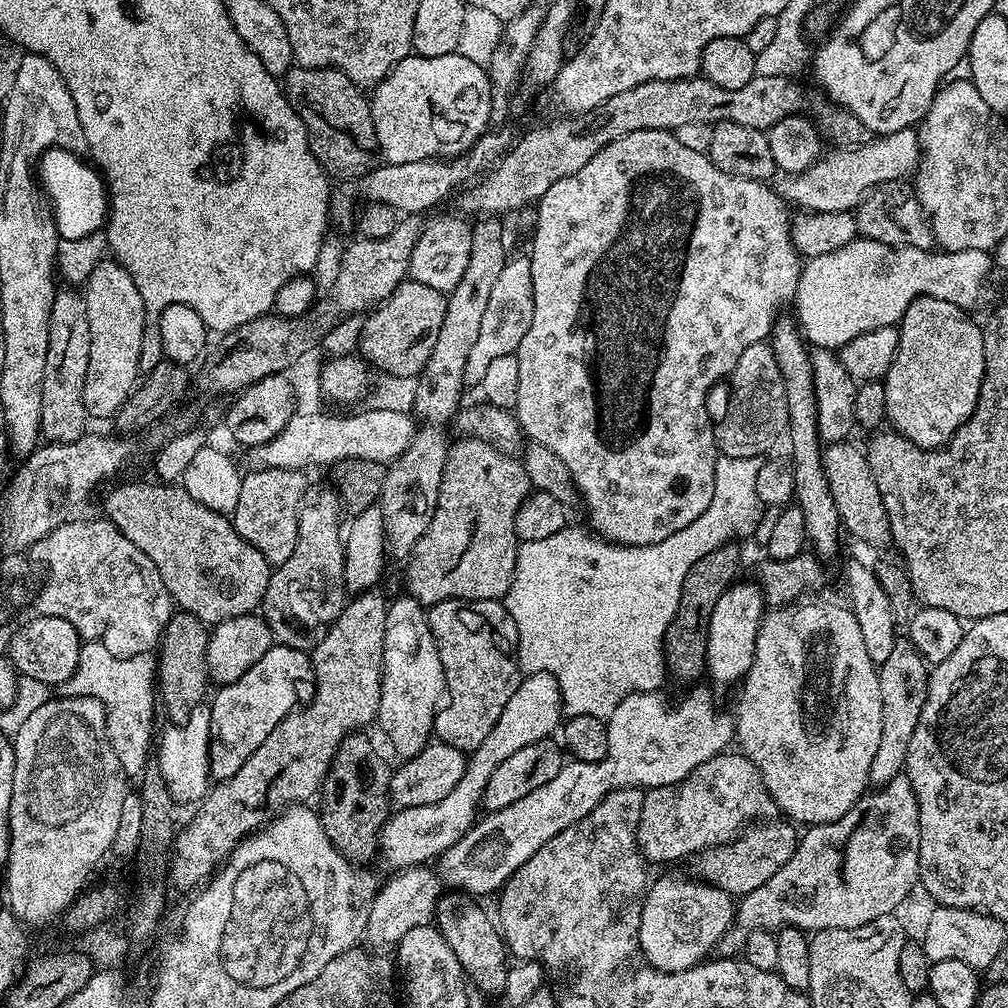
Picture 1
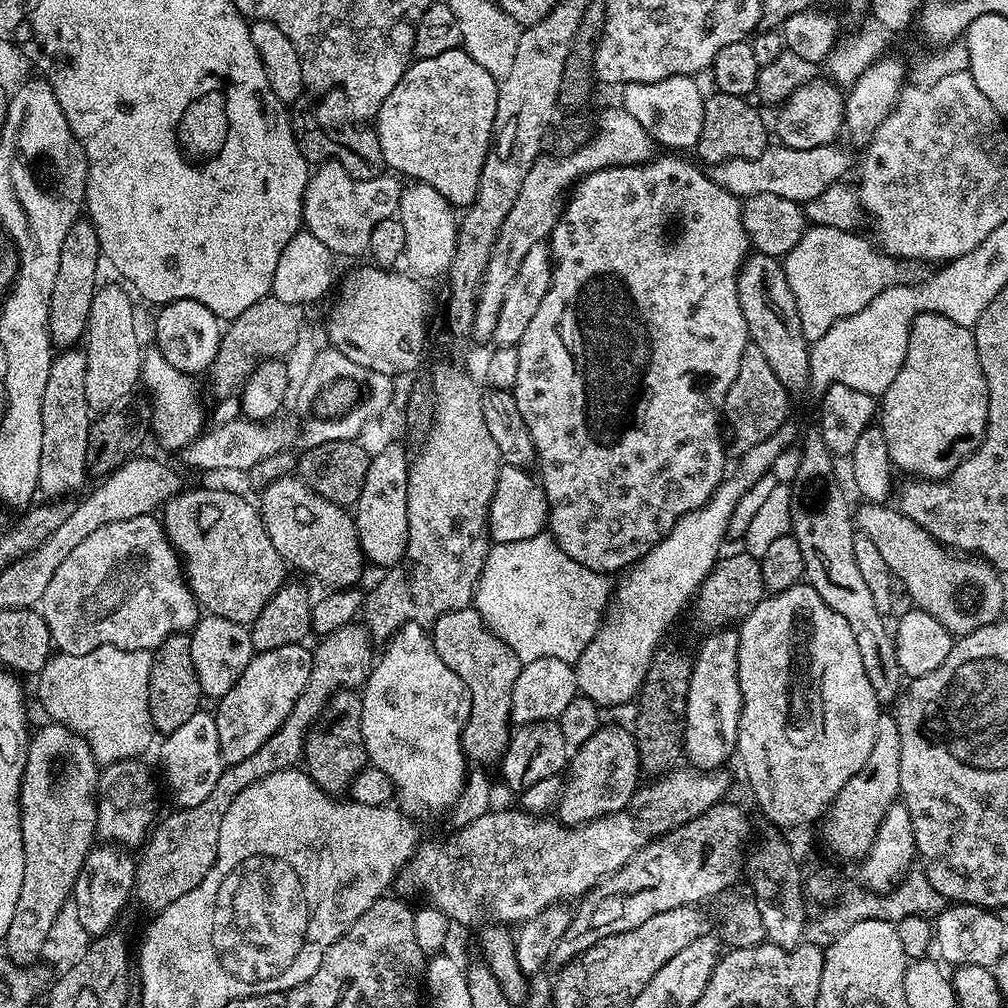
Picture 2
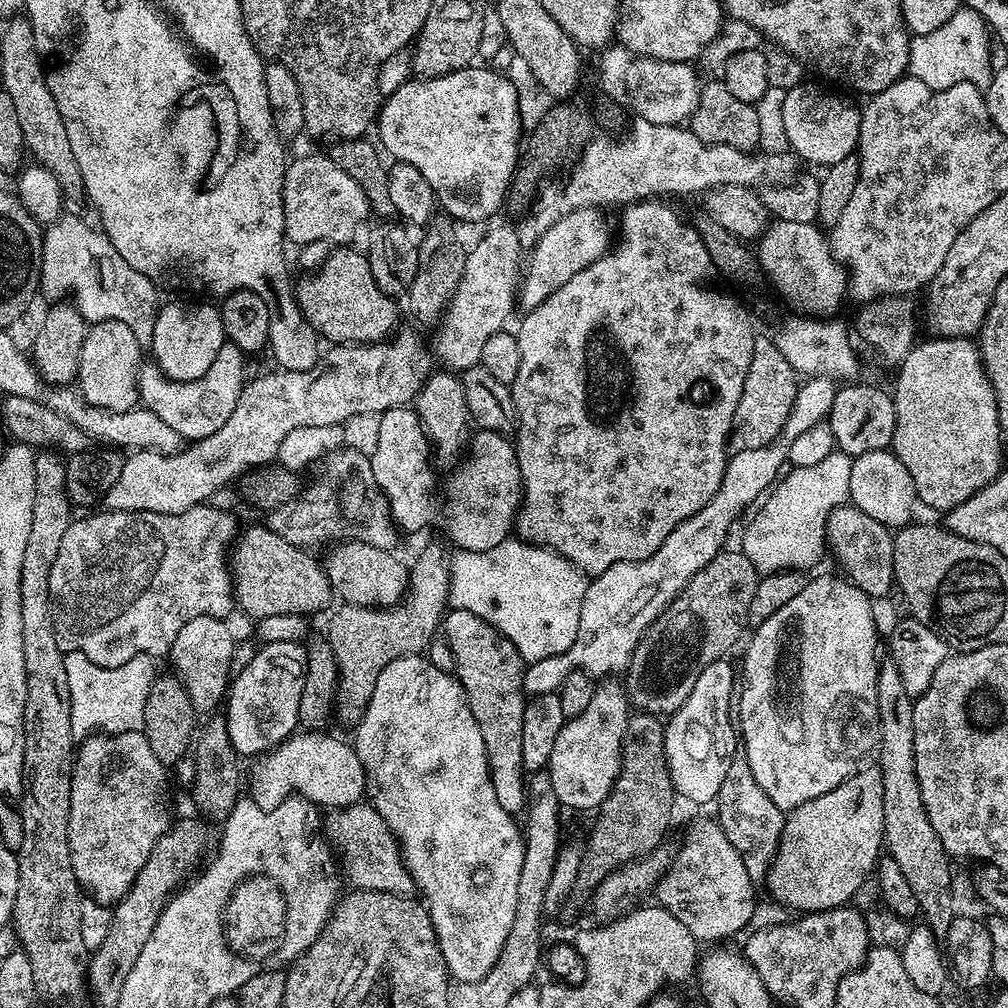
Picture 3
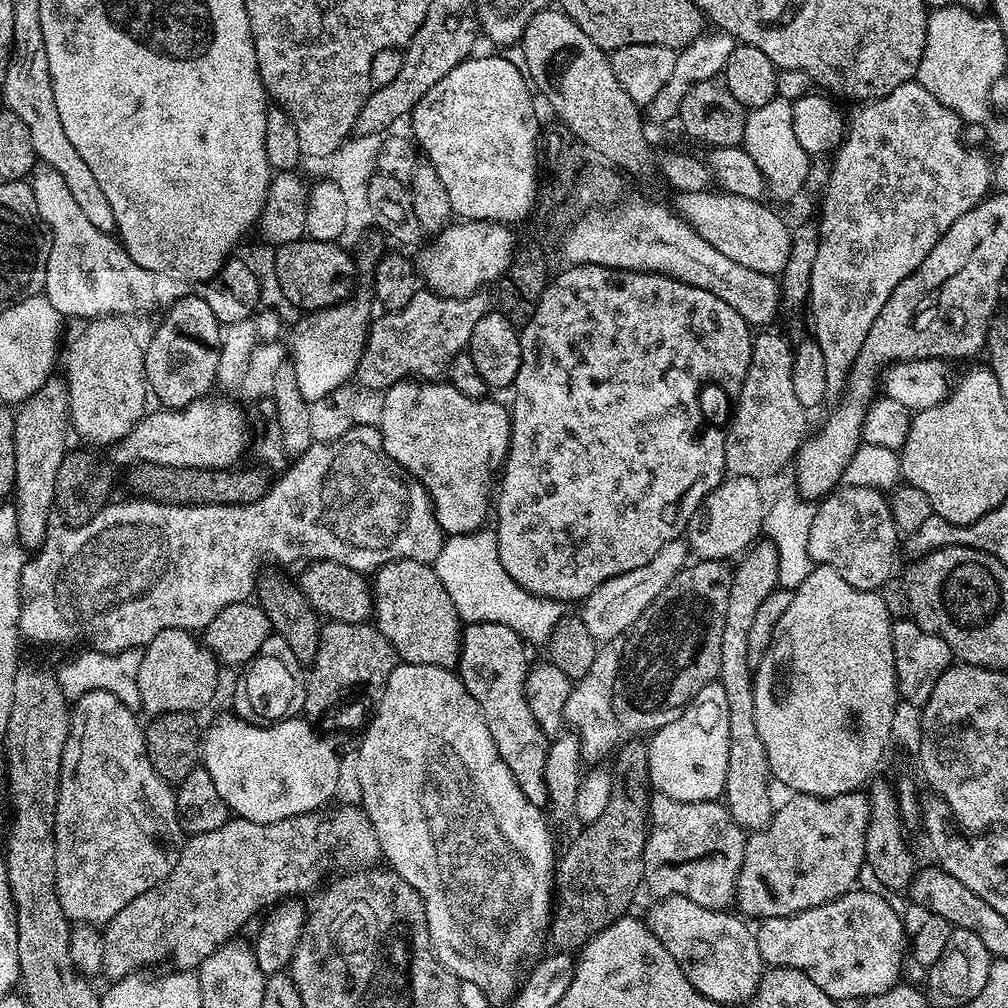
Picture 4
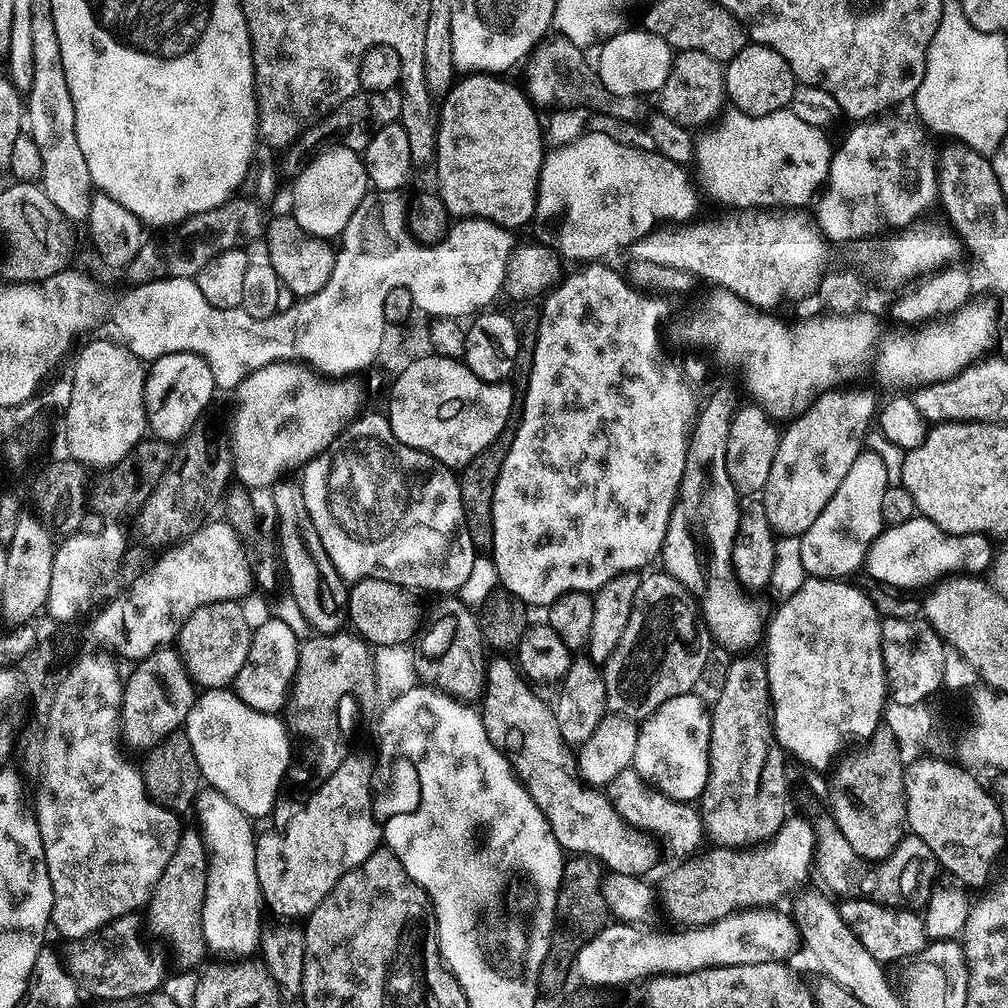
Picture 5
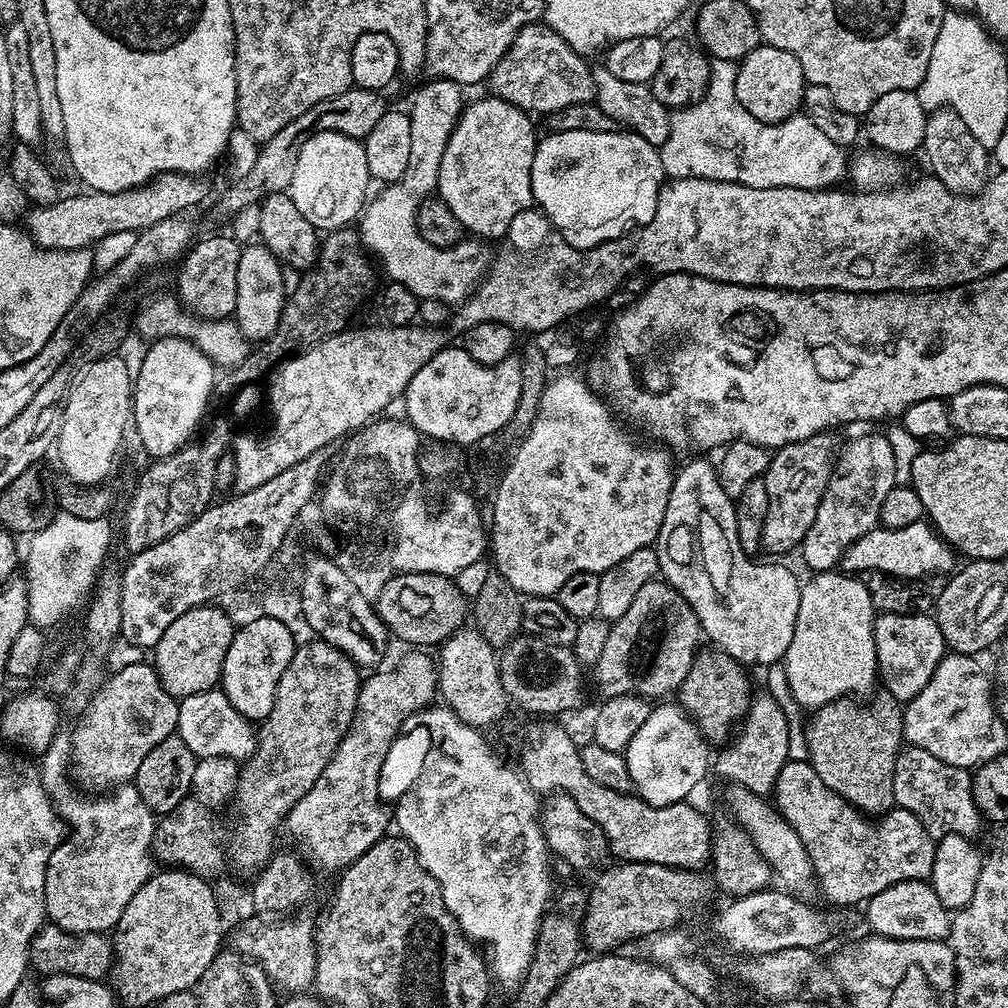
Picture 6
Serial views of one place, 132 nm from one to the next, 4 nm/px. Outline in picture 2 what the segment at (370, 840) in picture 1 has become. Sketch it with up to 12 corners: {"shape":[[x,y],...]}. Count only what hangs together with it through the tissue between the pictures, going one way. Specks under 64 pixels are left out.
{"shape":[[341,689],[308,732],[305,771],[329,795],[367,765],[361,695]]}

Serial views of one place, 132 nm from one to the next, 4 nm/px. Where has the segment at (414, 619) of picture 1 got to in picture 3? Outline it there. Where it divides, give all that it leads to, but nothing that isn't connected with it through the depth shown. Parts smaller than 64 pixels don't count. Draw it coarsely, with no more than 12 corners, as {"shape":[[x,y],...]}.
{"shape":[[390,662],[367,799],[457,981],[494,966],[525,835],[451,671]]}

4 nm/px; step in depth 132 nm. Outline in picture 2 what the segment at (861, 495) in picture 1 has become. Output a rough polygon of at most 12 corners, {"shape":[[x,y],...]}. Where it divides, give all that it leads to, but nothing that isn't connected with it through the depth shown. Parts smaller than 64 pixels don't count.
{"shape":[[899,507],[854,523],[913,605],[959,638],[1001,619],[986,560],[937,542]]}

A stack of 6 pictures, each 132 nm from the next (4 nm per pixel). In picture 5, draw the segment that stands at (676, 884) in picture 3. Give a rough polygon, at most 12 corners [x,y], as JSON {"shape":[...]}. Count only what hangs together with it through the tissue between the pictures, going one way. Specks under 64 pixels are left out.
{"shape":[[633,767],[606,785],[621,818],[678,858],[701,851],[695,803],[647,784]]}

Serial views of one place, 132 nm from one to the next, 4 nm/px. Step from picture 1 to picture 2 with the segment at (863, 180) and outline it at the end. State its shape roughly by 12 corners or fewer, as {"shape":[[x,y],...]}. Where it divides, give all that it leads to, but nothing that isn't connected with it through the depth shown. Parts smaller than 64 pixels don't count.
{"shape":[[839,143],[770,146],[711,165],[712,181],[747,198],[803,206],[841,183],[854,160]]}

